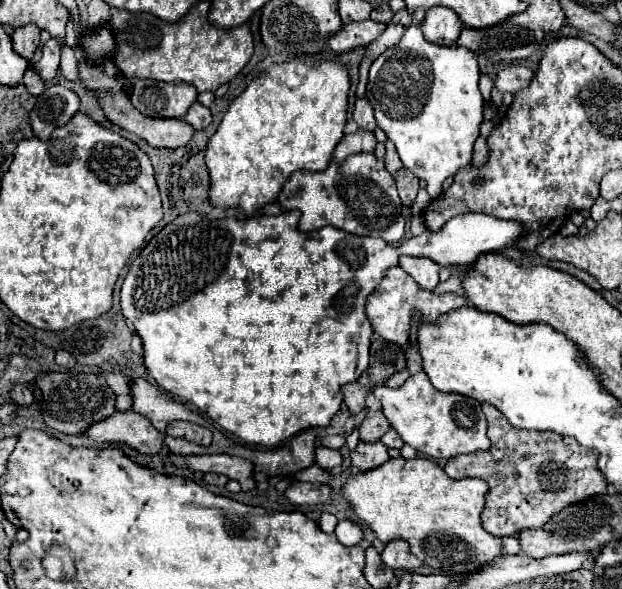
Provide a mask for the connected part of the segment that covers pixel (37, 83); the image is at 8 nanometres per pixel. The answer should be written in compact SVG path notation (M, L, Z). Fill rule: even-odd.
M31 68L23 76L23 84L31 96L41 96L45 92L45 82Z

